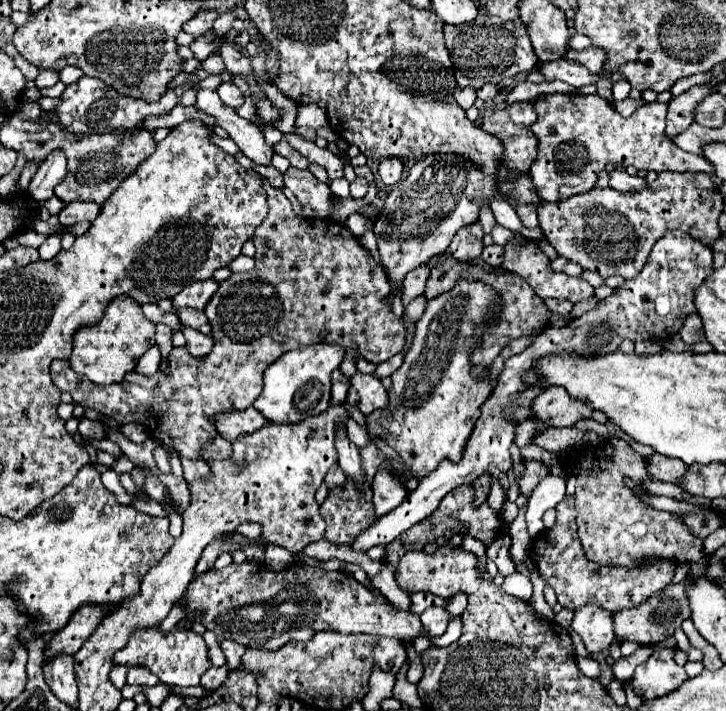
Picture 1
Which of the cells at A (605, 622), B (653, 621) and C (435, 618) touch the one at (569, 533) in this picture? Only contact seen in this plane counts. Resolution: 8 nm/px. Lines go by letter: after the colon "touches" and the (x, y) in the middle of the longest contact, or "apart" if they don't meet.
A: touches (598, 606)
B: touches (644, 601)
C: apart

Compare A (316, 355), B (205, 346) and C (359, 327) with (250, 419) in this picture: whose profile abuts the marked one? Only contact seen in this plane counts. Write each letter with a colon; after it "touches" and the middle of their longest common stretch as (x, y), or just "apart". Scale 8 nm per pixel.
A: touches (261, 413)
B: apart
C: touches (228, 412)

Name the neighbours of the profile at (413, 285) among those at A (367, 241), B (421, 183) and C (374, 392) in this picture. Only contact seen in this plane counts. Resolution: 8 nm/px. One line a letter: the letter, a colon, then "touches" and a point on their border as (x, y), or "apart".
A: apart
B: touches (410, 271)
C: apart

